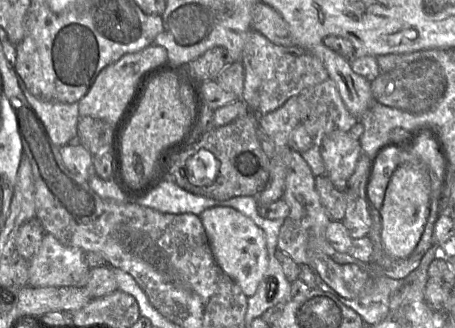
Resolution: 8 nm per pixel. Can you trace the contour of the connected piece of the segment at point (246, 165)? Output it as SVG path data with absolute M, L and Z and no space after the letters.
M251 111L224 126L209 128L187 150L171 157L168 179L188 192L215 200L256 196L270 174L270 159L258 140L258 128L258 116Z

